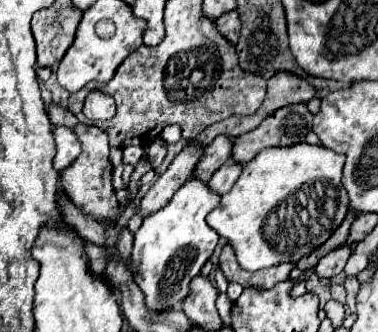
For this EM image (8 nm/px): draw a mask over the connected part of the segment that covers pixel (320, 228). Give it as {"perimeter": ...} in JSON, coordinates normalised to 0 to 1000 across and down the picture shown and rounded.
{"perimeter":[[[791,431],[759,449],[696,449],[643,497],[616,569],[595,581],[579,623],[548,648],[548,672],[606,726],[632,798],[653,816],[685,816],[738,792],[786,792],[854,738],[918,648],[918,581],[907,581],[902,515],[907,467],[876,461],[876,449],[854,437]]]}

